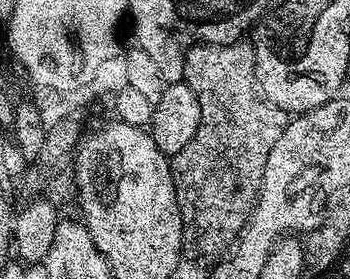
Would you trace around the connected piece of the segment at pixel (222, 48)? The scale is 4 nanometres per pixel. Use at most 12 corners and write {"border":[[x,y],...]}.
{"border":[[195,44],[200,128],[173,155],[182,229],[225,254],[288,123],[253,45]]}

